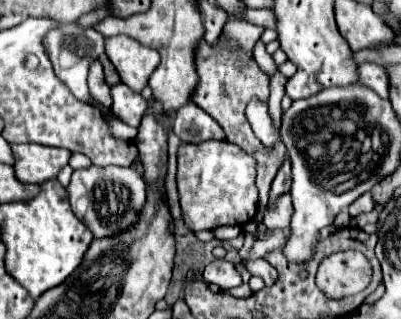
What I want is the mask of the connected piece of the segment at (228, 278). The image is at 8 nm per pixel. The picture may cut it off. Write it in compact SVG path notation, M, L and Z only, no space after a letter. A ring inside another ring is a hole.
M213 260L203 272L203 280L207 284L217 284L221 290L241 284L241 276L239 276L235 264L227 262L227 260Z

